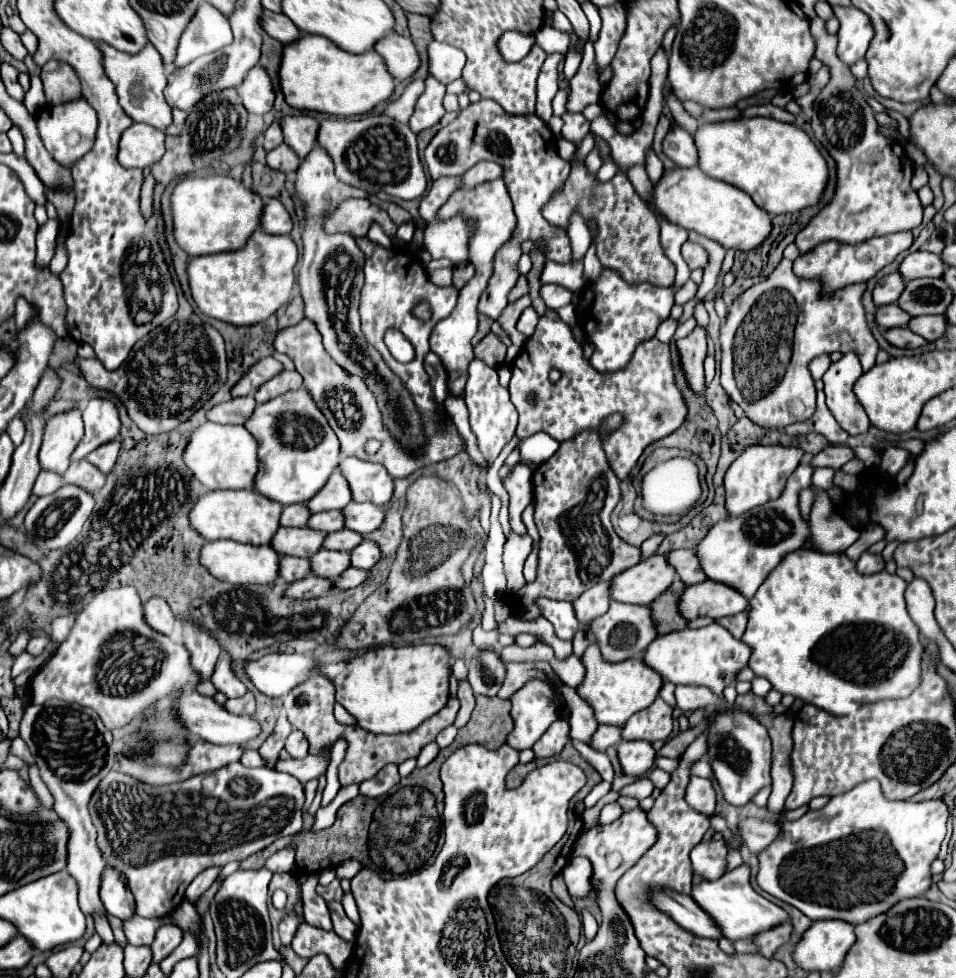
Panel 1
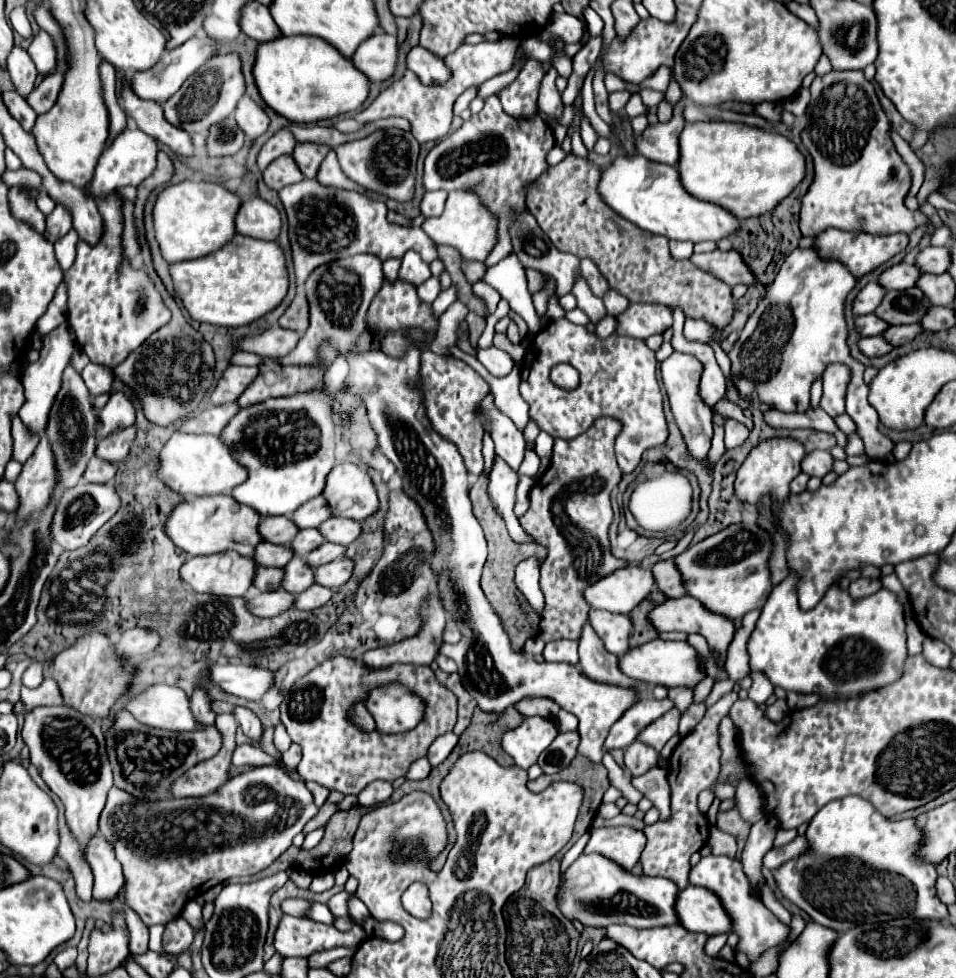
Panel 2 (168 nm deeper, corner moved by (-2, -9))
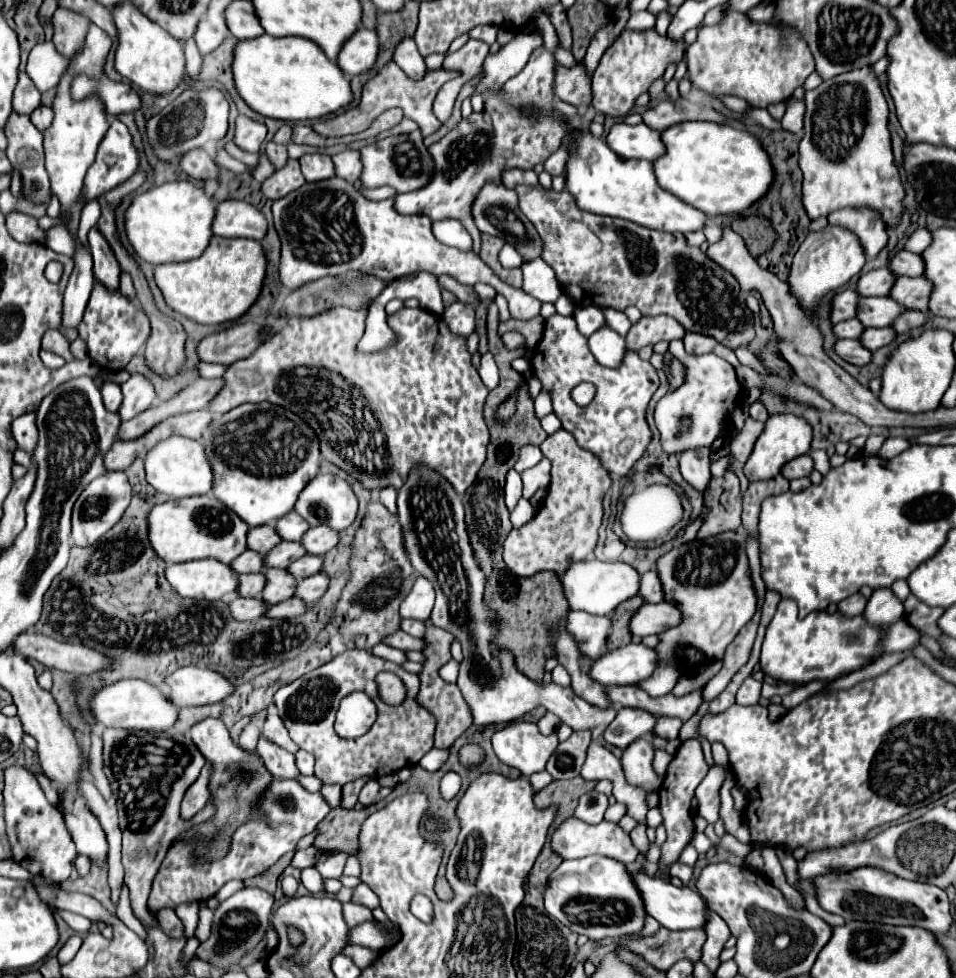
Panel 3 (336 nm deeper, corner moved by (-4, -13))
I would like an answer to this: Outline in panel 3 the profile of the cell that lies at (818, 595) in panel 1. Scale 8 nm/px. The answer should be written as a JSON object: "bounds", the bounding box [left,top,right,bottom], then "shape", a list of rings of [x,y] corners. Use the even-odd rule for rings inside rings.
{"bounds":[761,599,883,685],"shape":[[[783,599],[779,601],[777,613],[773,617],[773,621],[767,627],[767,635],[761,647],[761,671],[771,675],[773,679],[781,679],[781,681],[795,681],[799,685],[805,685],[813,679],[835,679],[839,675],[845,675],[849,671],[861,669],[871,657],[881,653],[879,641],[883,635],[883,627],[873,627],[869,625],[861,615],[859,617],[843,617],[841,613],[825,613],[825,611],[815,611],[809,613],[805,619],[797,617],[797,605],[793,599]]]}

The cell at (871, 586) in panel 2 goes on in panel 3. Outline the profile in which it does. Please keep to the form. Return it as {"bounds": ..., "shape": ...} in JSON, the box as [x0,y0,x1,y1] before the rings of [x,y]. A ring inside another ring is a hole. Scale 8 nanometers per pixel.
{"bounds":[839,593,867,617],"shape":[[[855,593],[843,601],[839,601],[839,613],[843,613],[845,617],[855,617],[855,615],[861,615],[863,609],[867,605],[867,599],[861,595],[861,593]]]}

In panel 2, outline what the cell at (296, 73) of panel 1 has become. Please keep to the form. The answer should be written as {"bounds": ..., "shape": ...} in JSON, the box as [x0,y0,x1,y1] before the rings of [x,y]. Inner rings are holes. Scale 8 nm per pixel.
{"bounds":[253,35,369,123],"shape":[[[309,35],[279,37],[261,43],[253,75],[263,101],[293,123],[315,123],[357,111],[369,97],[369,77],[333,45]]]}

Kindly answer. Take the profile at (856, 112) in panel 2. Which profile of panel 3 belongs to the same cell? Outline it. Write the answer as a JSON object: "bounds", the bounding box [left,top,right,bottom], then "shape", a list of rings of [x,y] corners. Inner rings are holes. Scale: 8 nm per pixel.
{"bounds":[799,67,905,227],"shape":[[[871,67],[853,69],[841,73],[839,77],[823,81],[817,89],[807,91],[805,97],[805,135],[799,143],[799,167],[803,171],[803,205],[811,219],[829,215],[843,207],[863,207],[869,205],[877,209],[887,223],[887,227],[897,225],[905,189],[901,185],[893,151],[891,135],[887,129],[887,101],[883,97],[877,75]]]}

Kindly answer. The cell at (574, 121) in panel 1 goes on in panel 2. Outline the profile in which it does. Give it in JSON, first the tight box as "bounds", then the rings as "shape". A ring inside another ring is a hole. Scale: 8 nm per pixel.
{"bounds":[527,153,733,329],"shape":[[[569,153],[559,165],[529,185],[527,207],[545,235],[559,251],[573,253],[579,259],[593,259],[609,281],[609,287],[625,295],[631,303],[677,305],[687,317],[699,317],[723,329],[733,315],[731,287],[697,269],[689,259],[675,261],[669,255],[669,241],[665,237],[645,233],[631,221],[617,217],[609,205],[605,207],[605,201],[597,197],[599,173],[599,167],[587,157]]]}

